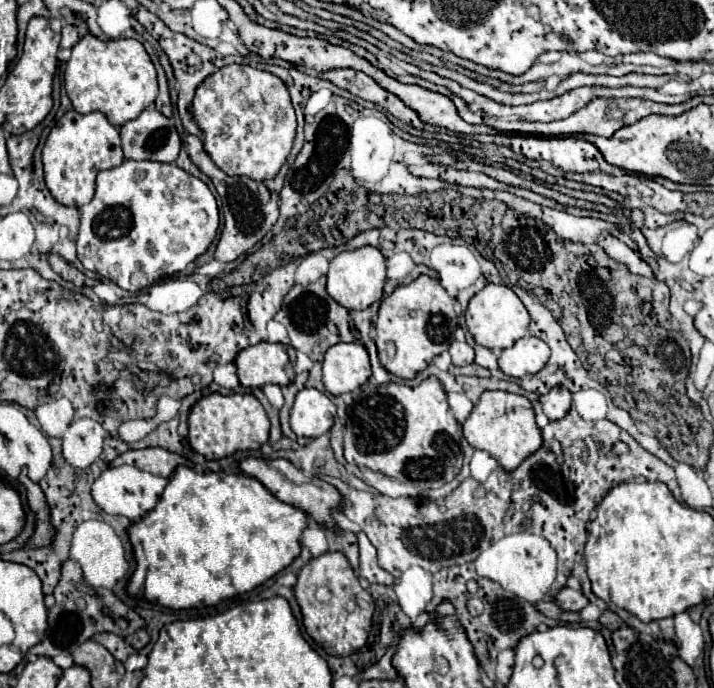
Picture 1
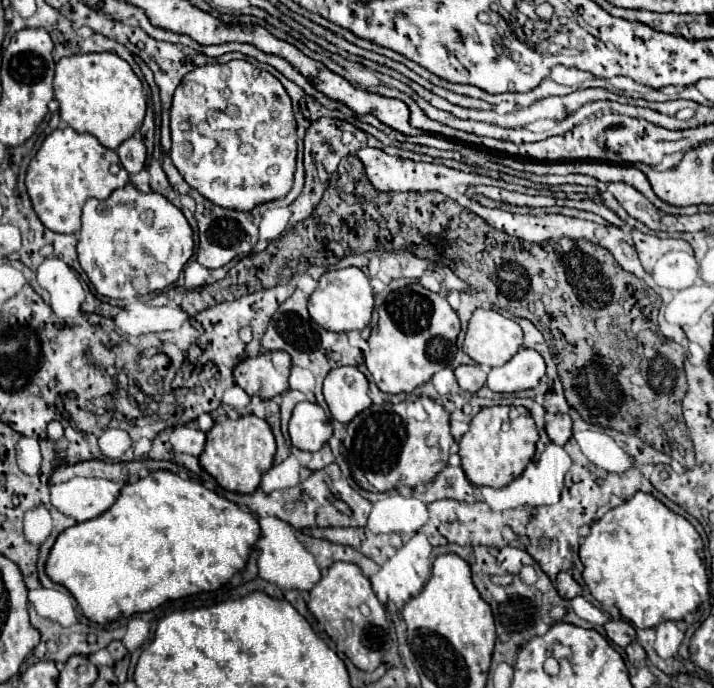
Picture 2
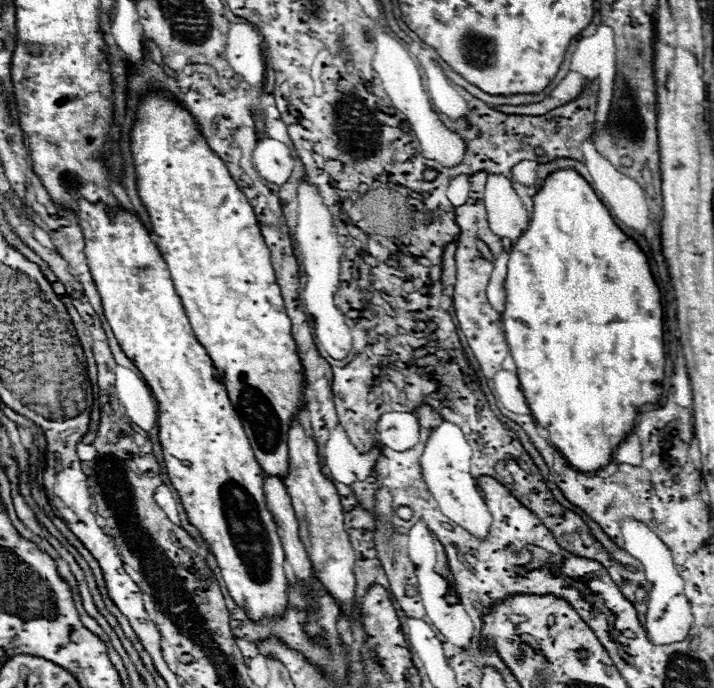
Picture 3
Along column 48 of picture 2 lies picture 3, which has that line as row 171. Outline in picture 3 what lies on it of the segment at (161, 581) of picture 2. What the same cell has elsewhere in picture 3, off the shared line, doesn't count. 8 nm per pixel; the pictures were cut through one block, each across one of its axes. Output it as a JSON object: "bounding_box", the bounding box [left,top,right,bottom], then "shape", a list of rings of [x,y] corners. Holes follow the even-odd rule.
{"bounding_box":[504,170,664,472],"shape":[[[556,170],[546,176],[542,188],[534,194],[532,216],[528,228],[512,244],[508,252],[508,272],[504,280],[506,302],[504,302],[504,340],[510,348],[510,354],[516,362],[518,380],[522,392],[530,406],[532,416],[550,432],[550,444],[560,450],[566,462],[578,472],[598,472],[606,468],[612,460],[612,450],[624,440],[624,436],[634,428],[634,418],[640,408],[648,402],[660,402],[662,396],[662,378],[664,378],[664,314],[662,314],[662,296],[656,286],[656,280],[650,272],[648,258],[634,238],[624,234],[618,224],[612,220],[608,208],[598,200],[592,186],[576,170]]]}

